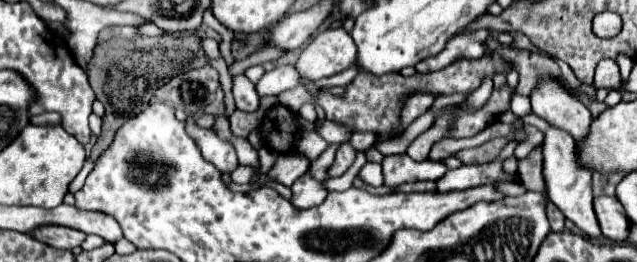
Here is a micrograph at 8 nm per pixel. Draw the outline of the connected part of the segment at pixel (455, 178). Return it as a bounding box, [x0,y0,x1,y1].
[436,142,517,190]

